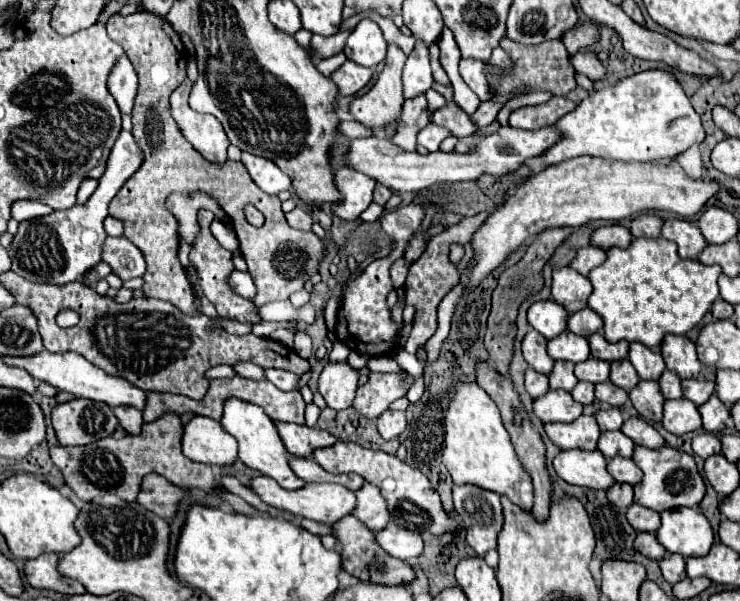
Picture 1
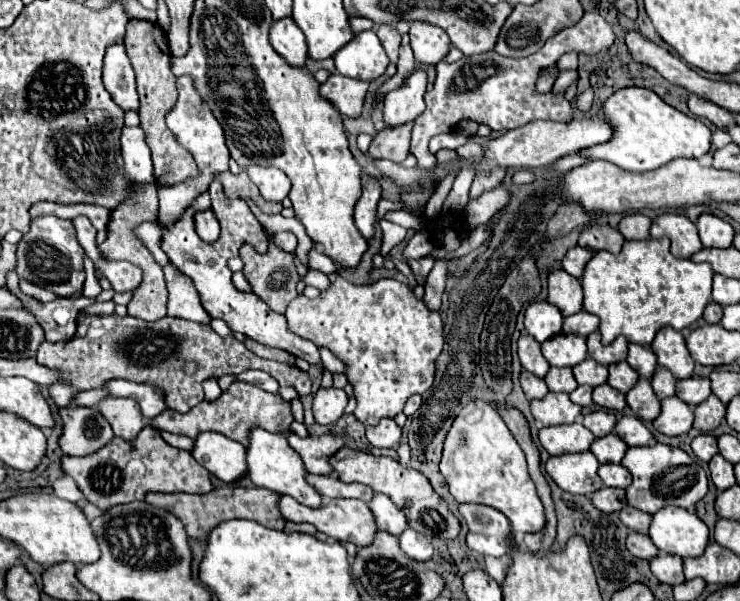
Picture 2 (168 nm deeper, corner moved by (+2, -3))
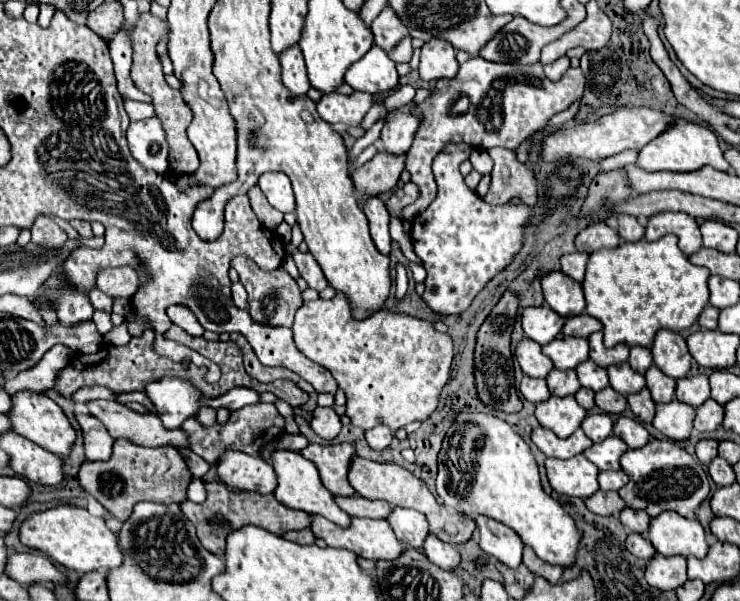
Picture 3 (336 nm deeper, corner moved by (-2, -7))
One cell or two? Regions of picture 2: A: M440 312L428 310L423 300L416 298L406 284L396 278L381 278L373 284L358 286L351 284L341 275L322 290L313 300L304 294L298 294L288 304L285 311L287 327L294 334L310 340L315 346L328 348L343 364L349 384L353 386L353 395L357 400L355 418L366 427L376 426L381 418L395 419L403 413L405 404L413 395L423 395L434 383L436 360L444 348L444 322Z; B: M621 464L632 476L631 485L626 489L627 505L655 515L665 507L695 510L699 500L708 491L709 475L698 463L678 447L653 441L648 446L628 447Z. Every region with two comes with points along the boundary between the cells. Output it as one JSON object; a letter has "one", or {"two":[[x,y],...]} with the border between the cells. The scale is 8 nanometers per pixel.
{"A":"one","B":"one"}

